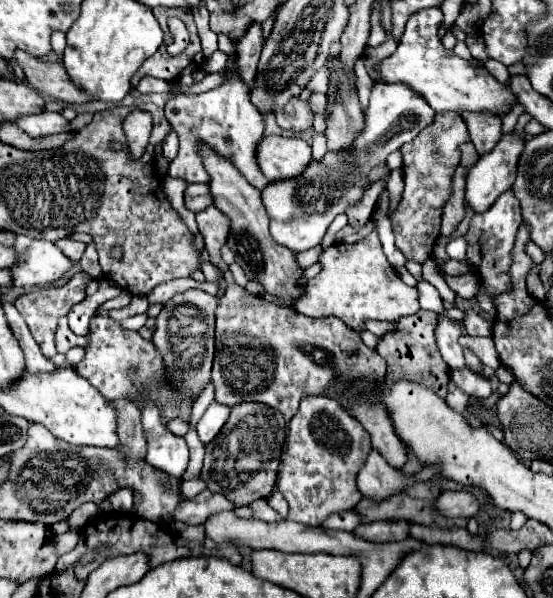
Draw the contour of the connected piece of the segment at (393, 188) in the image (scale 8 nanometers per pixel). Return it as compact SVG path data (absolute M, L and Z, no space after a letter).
M400 168L390 172L386 190L388 190L388 194L390 194L390 208L388 208L388 214L392 214L394 206L400 204L400 200L402 200L402 192L404 192L404 180L402 180L402 170L400 170Z

